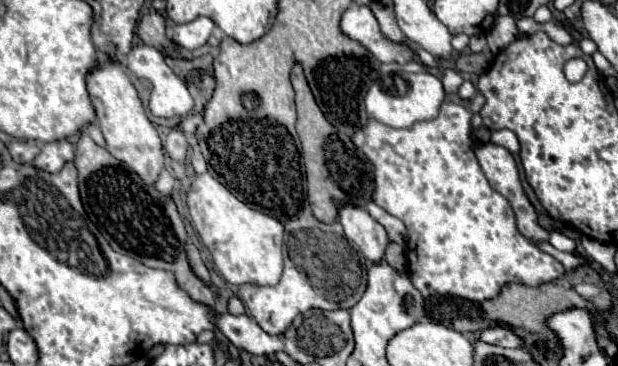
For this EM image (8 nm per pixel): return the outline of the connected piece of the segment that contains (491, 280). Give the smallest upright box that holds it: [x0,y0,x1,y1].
[351,101,565,301]

